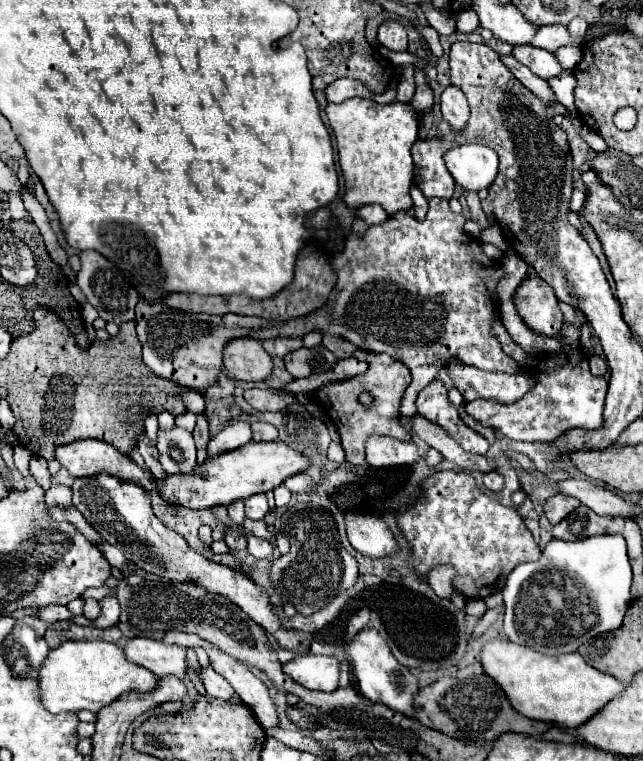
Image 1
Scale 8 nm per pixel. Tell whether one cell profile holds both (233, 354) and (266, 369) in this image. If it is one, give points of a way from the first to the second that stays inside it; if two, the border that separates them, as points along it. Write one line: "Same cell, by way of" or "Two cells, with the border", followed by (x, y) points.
Same cell, by way of (251, 355)

